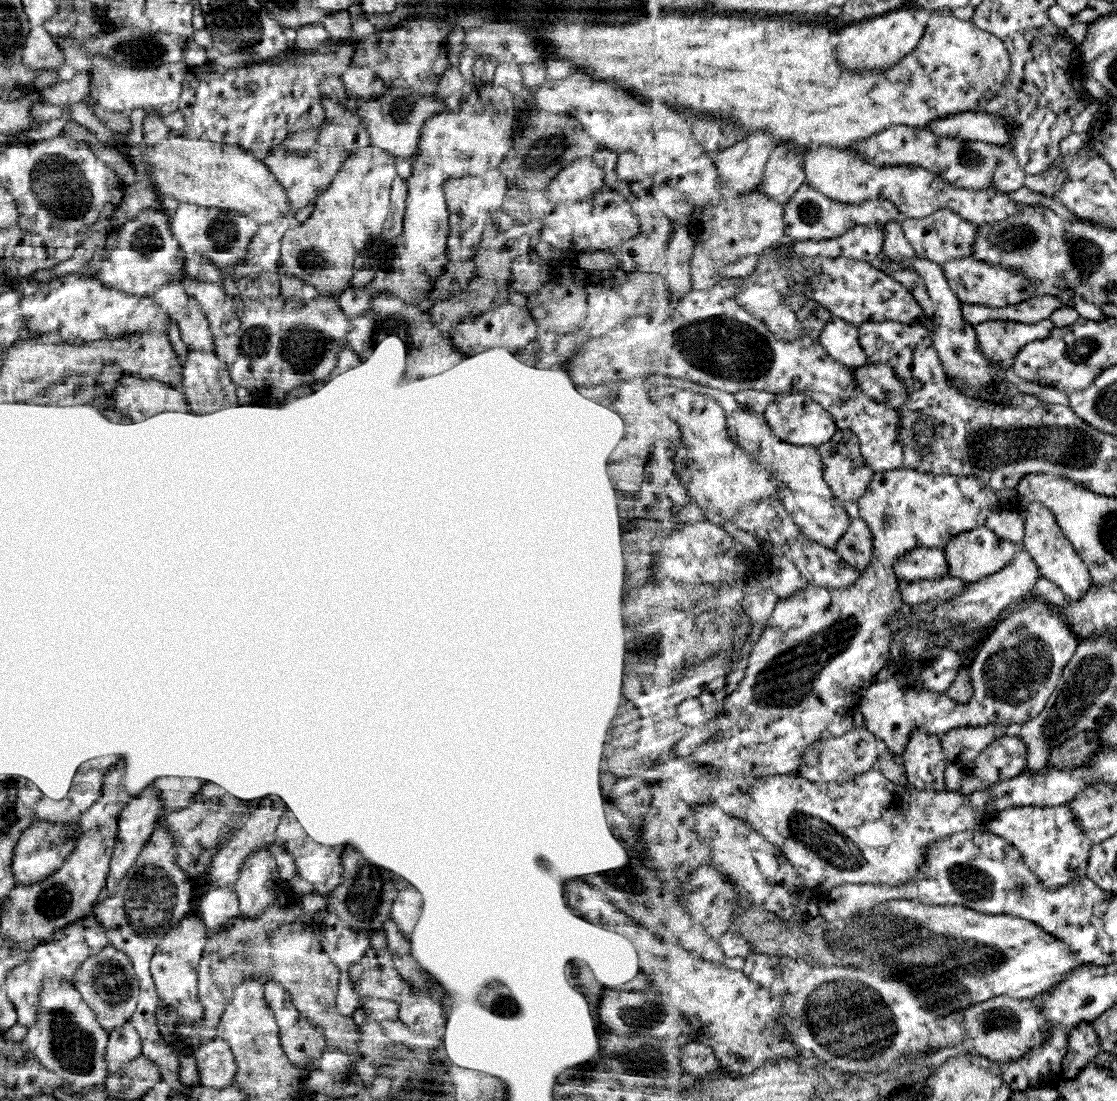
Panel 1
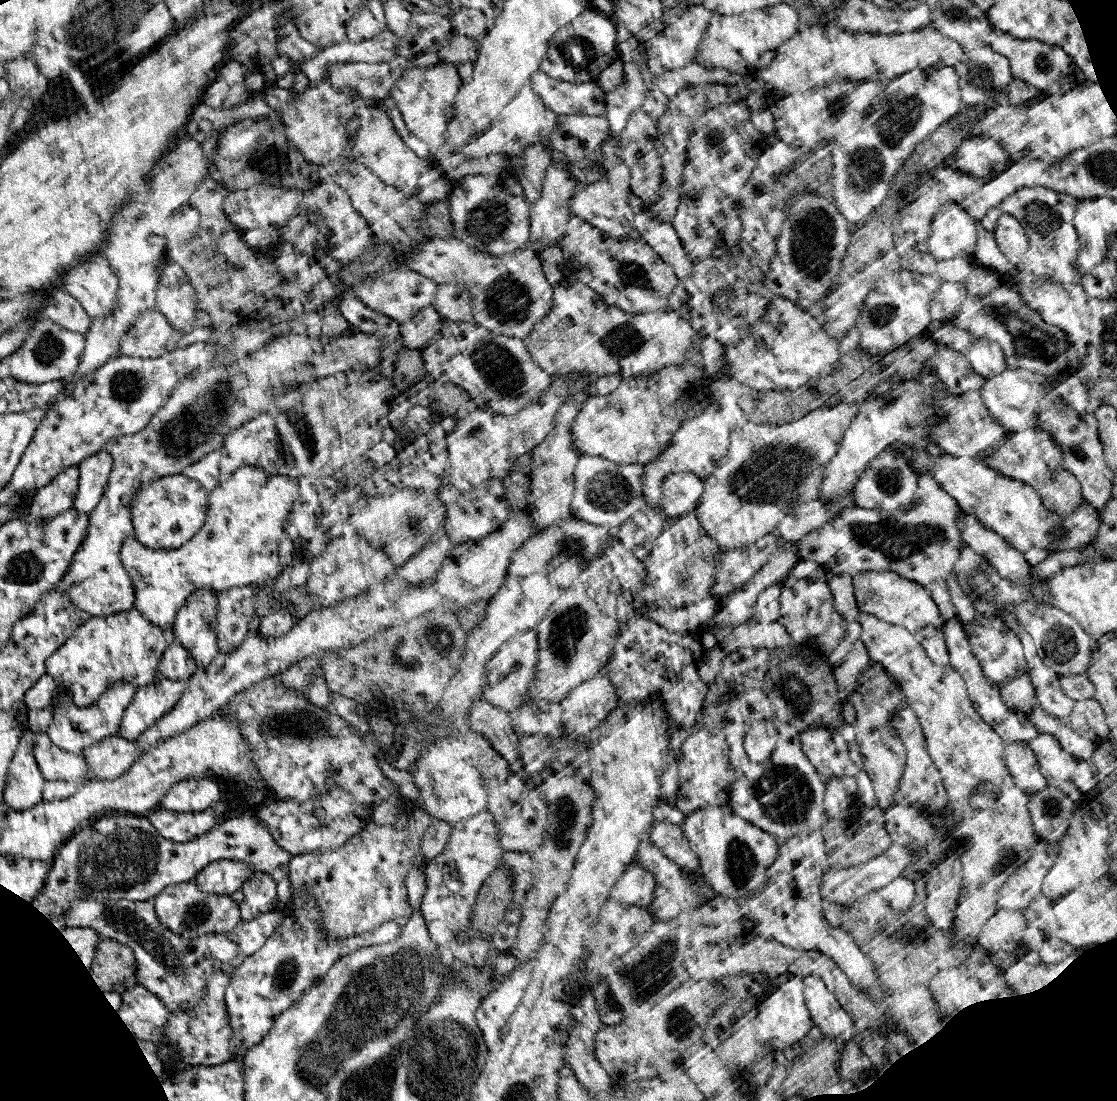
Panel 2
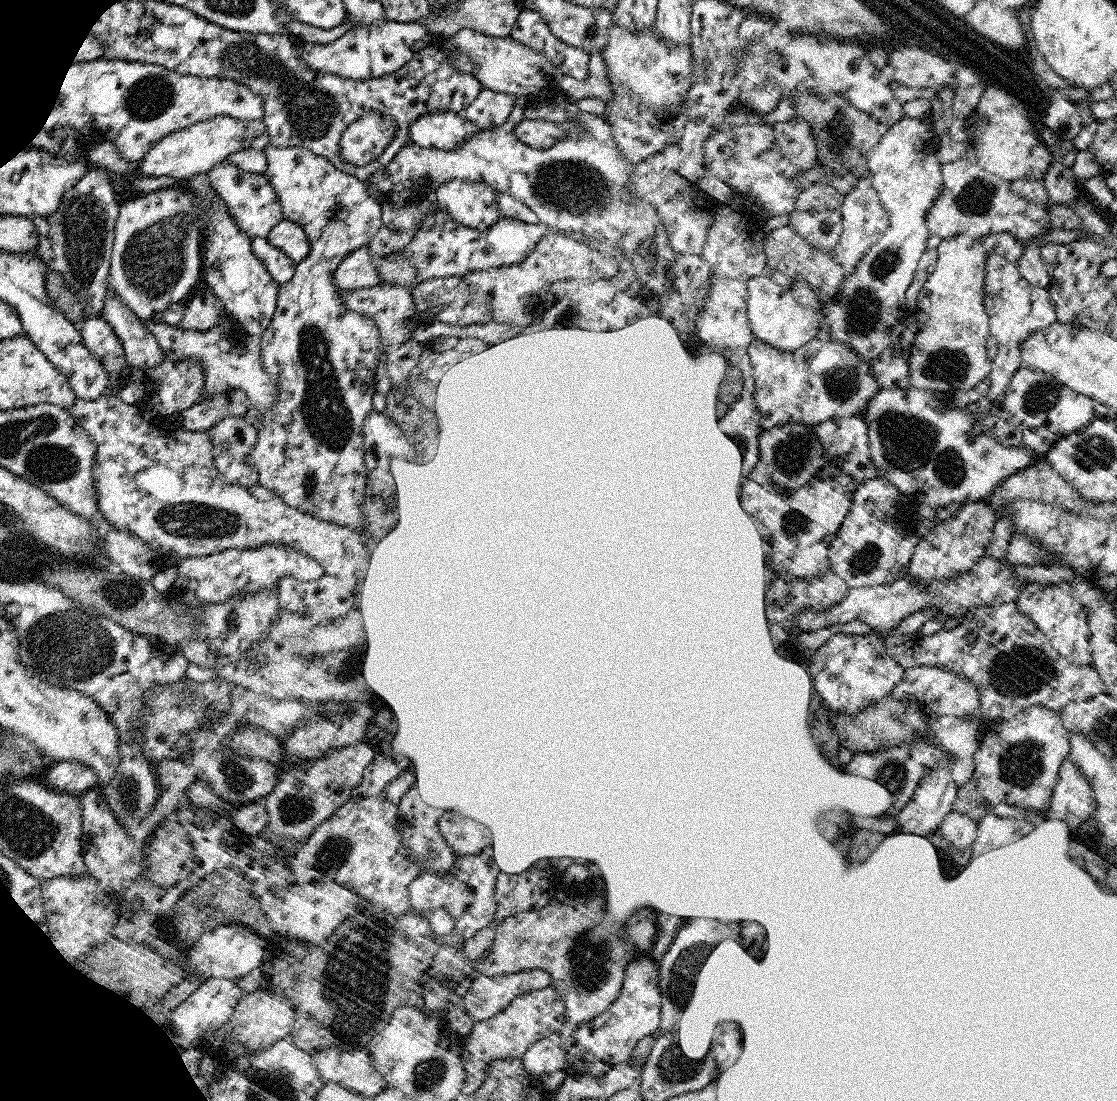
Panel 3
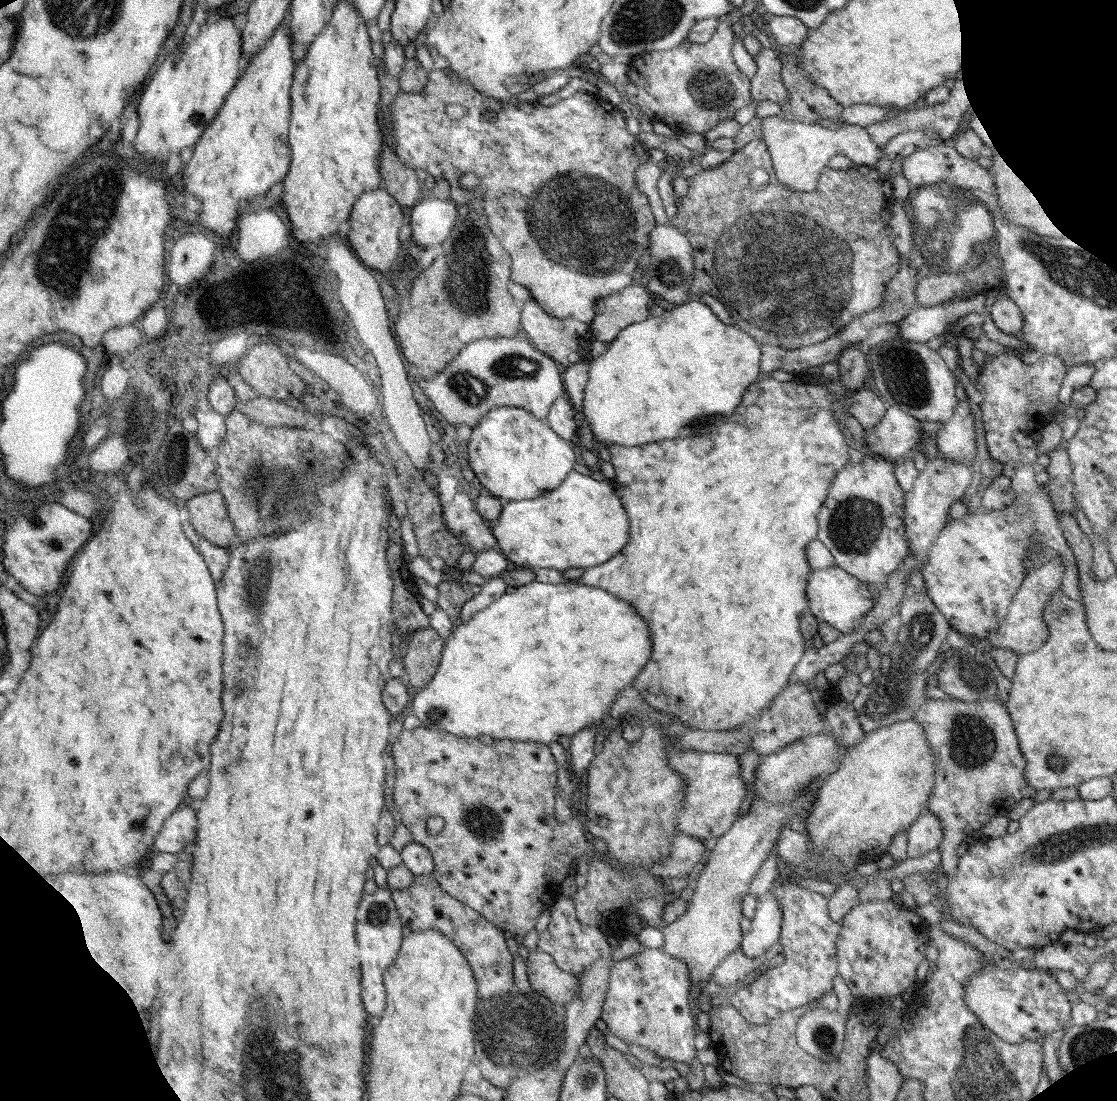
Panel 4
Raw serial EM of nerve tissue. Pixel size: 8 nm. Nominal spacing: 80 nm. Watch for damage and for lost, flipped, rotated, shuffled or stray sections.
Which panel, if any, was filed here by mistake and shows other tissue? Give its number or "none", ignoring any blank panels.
4

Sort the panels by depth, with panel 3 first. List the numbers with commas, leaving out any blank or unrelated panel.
3, 1, 2

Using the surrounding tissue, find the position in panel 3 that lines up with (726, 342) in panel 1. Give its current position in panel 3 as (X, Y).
(575, 181)

